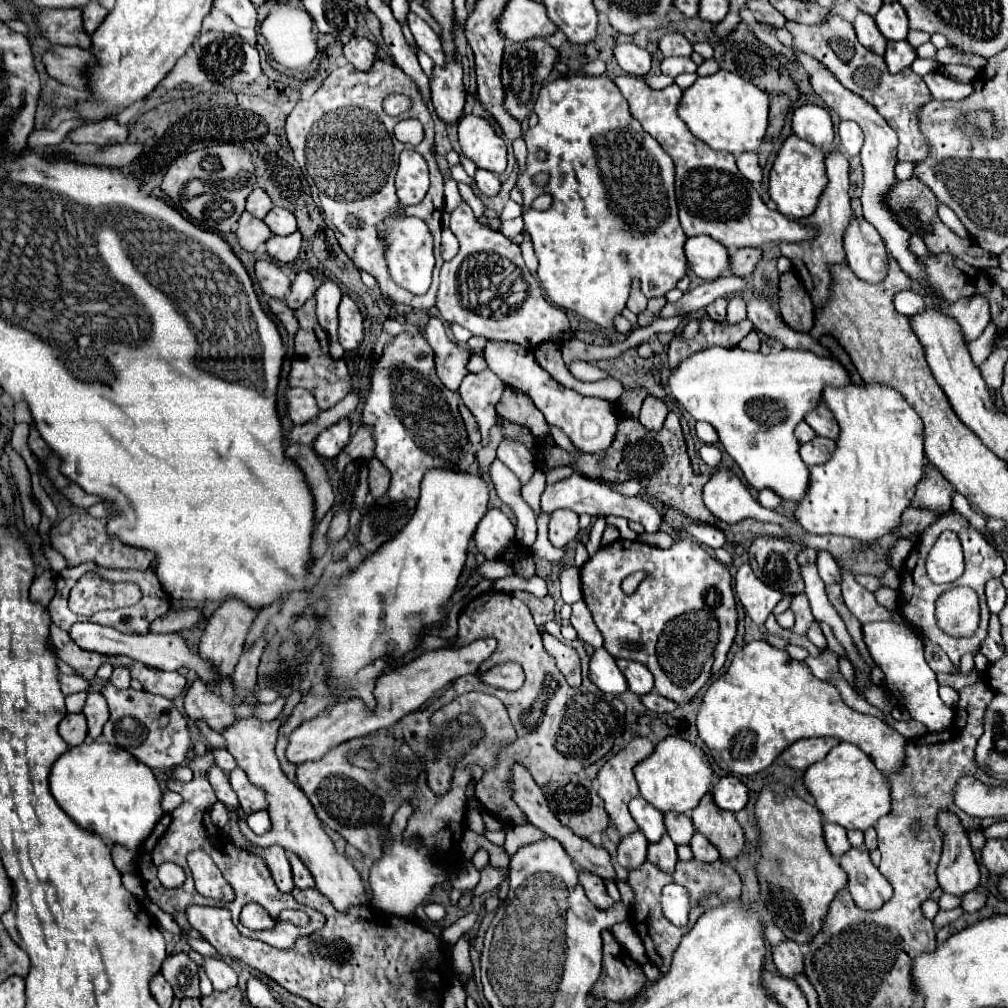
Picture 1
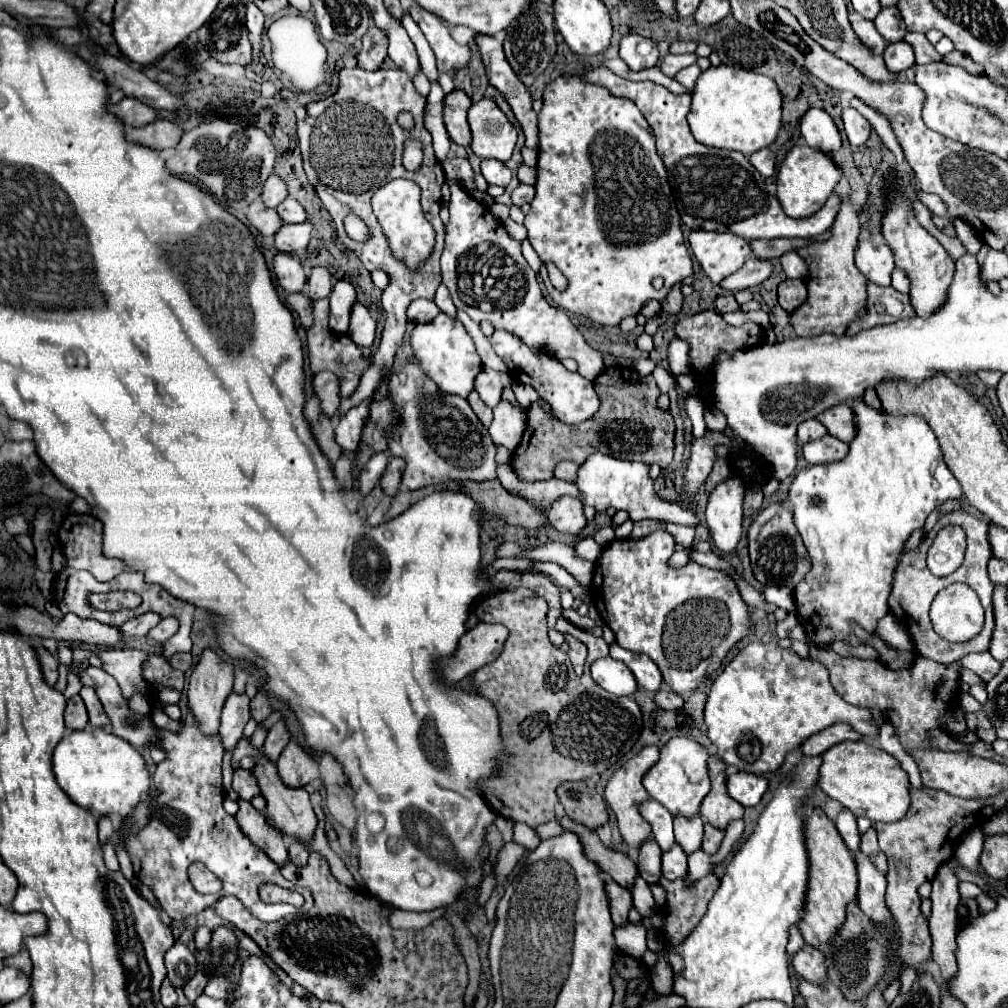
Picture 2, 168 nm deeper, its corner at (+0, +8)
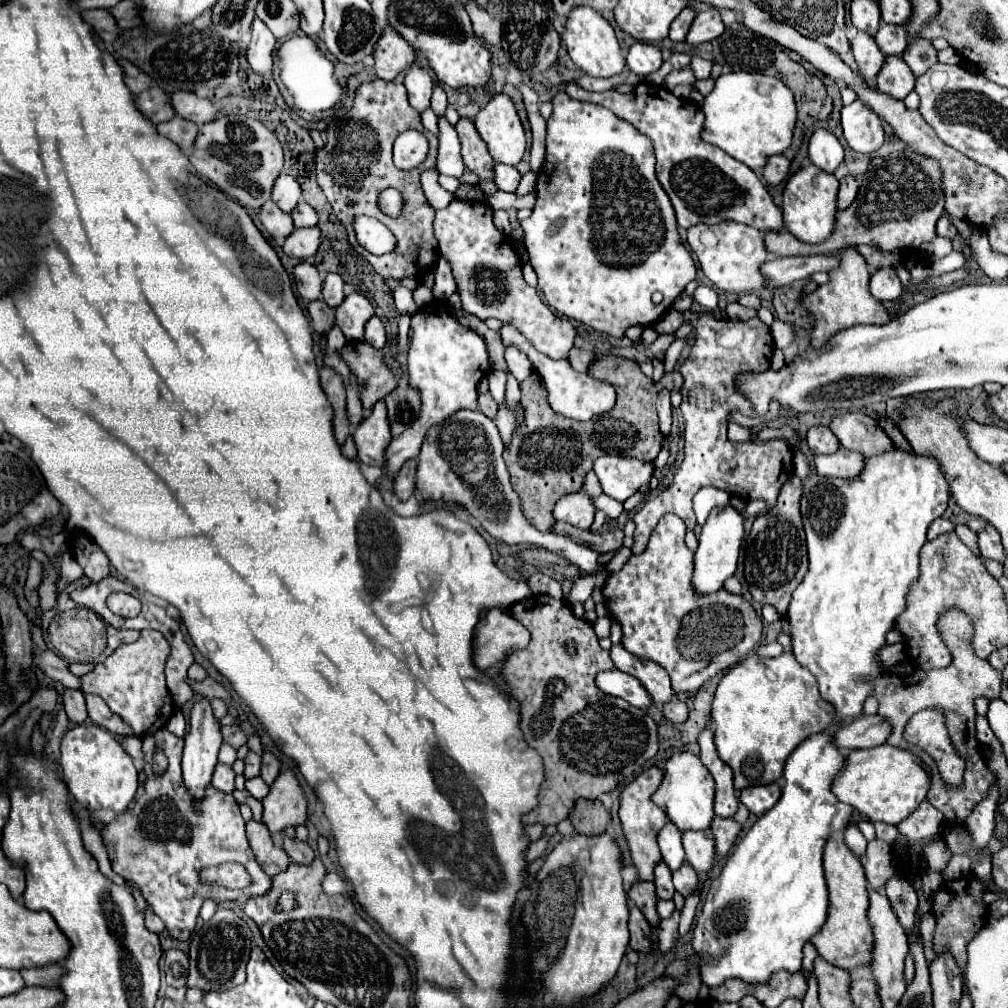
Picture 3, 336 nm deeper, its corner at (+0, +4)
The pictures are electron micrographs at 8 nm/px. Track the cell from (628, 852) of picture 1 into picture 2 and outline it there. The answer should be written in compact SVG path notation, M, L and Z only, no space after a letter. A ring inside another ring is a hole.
M649 839L641 845L639 849L639 859L637 859L637 867L641 877L649 883L649 885L657 885L661 879L661 849L659 845Z

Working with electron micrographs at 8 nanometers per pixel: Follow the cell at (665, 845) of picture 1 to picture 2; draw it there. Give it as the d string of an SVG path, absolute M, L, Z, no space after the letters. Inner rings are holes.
M675 845L671 851L663 853L663 877L675 881L685 875L687 875L687 855L679 845Z

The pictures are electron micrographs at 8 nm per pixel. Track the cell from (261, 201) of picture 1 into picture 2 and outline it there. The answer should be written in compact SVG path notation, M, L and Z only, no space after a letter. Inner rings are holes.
M271 175L263 187L261 199L267 207L277 207L279 203L283 203L287 199L287 195L289 195L289 191L287 191L285 181L279 175Z

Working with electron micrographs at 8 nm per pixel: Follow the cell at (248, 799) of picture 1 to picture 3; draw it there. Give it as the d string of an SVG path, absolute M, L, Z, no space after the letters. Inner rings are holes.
M247 753L245 757L245 779L253 779L253 777L259 777L259 769L261 769L261 755L257 753Z

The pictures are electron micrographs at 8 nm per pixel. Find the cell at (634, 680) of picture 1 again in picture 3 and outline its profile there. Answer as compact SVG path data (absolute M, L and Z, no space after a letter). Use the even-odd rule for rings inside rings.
M621 643L611 647L611 659L619 671L625 671L641 681L641 685L651 695L653 703L663 705L673 697L669 675L661 665L631 655L629 651L625 651L625 647Z

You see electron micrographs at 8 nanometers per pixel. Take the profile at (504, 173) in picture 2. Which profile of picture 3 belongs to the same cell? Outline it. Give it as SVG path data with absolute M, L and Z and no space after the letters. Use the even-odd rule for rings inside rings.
M497 163L493 173L495 173L493 181L495 181L495 185L497 185L501 191L513 193L513 191L517 189L521 175L519 175L519 171L517 171L515 167L511 167L511 165L503 165L503 163Z

